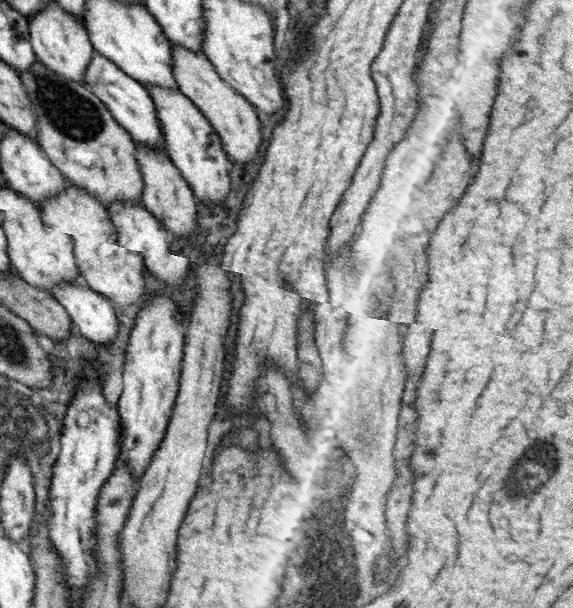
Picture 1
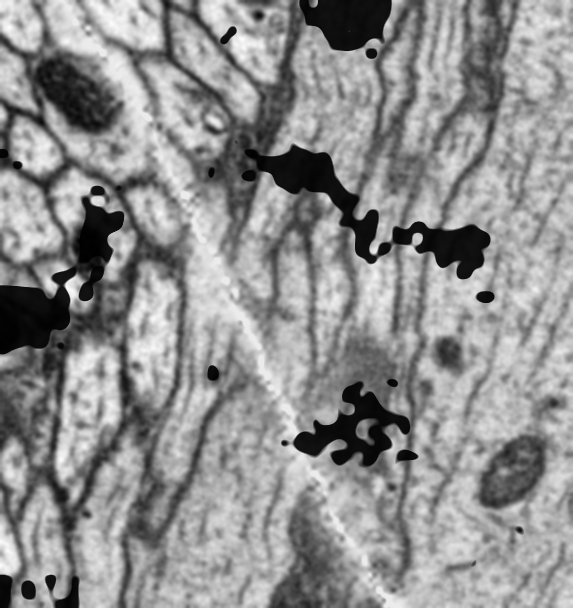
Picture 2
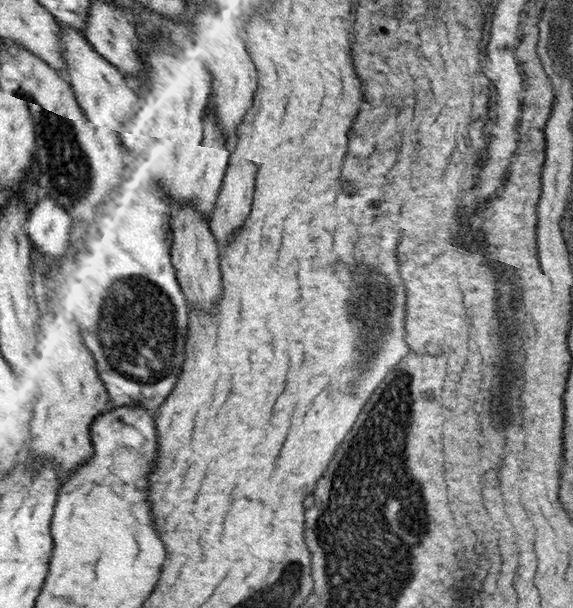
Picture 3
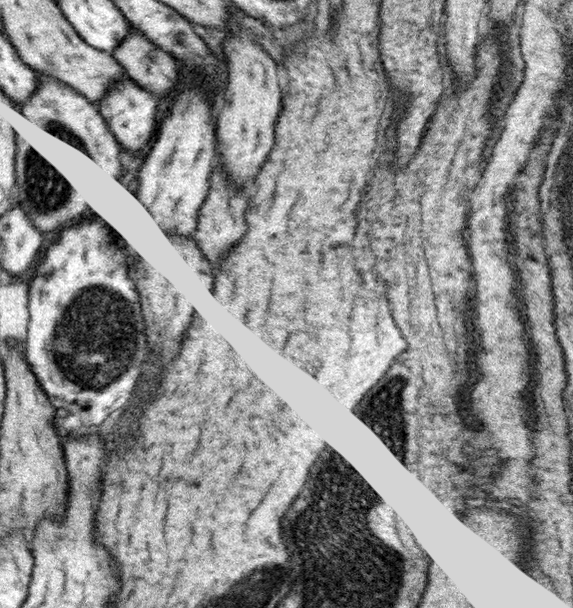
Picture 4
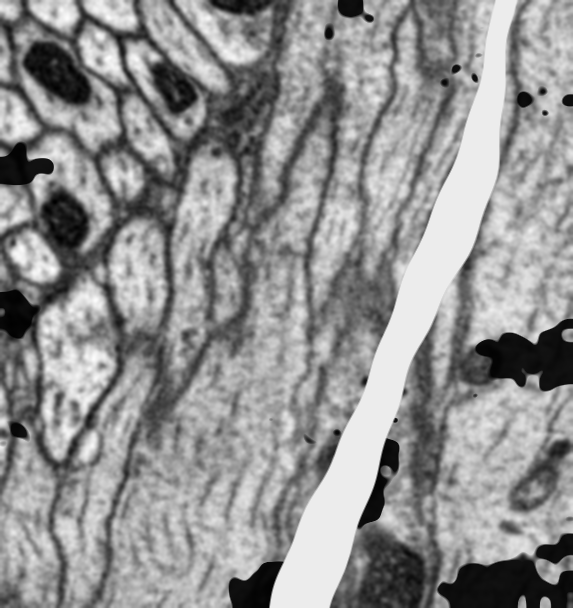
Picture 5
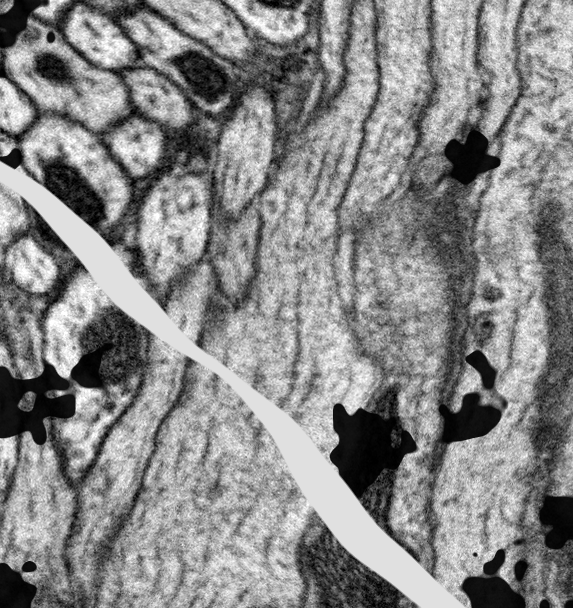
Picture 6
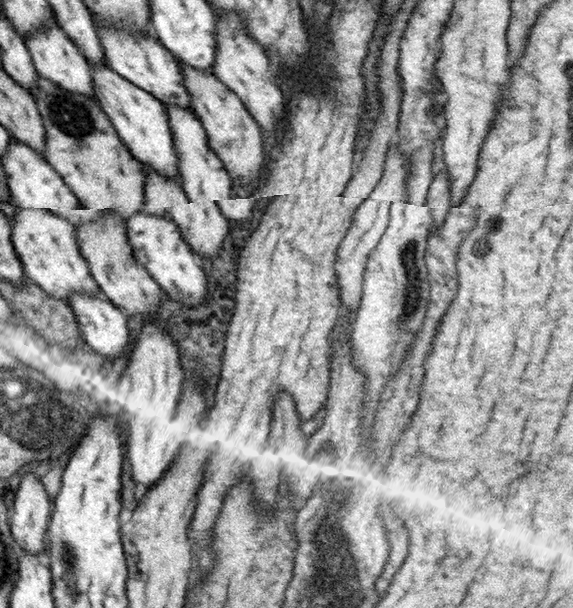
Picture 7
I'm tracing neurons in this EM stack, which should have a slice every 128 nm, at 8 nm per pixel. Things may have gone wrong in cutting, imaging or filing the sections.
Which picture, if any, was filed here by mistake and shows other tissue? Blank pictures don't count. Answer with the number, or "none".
none

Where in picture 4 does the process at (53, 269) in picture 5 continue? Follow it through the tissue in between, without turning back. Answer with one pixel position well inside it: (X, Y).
(16, 245)

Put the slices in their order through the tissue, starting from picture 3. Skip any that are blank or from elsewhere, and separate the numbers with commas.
3, 4, 6, 5, 2, 1, 7

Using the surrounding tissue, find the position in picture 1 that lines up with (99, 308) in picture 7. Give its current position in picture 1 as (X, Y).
(100, 320)

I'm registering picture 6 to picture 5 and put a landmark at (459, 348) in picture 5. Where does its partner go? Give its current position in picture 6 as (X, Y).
(458, 320)

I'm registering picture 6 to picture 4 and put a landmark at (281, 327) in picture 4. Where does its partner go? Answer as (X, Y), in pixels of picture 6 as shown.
(278, 338)

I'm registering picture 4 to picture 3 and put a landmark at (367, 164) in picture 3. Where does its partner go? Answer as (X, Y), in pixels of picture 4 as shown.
(401, 157)

